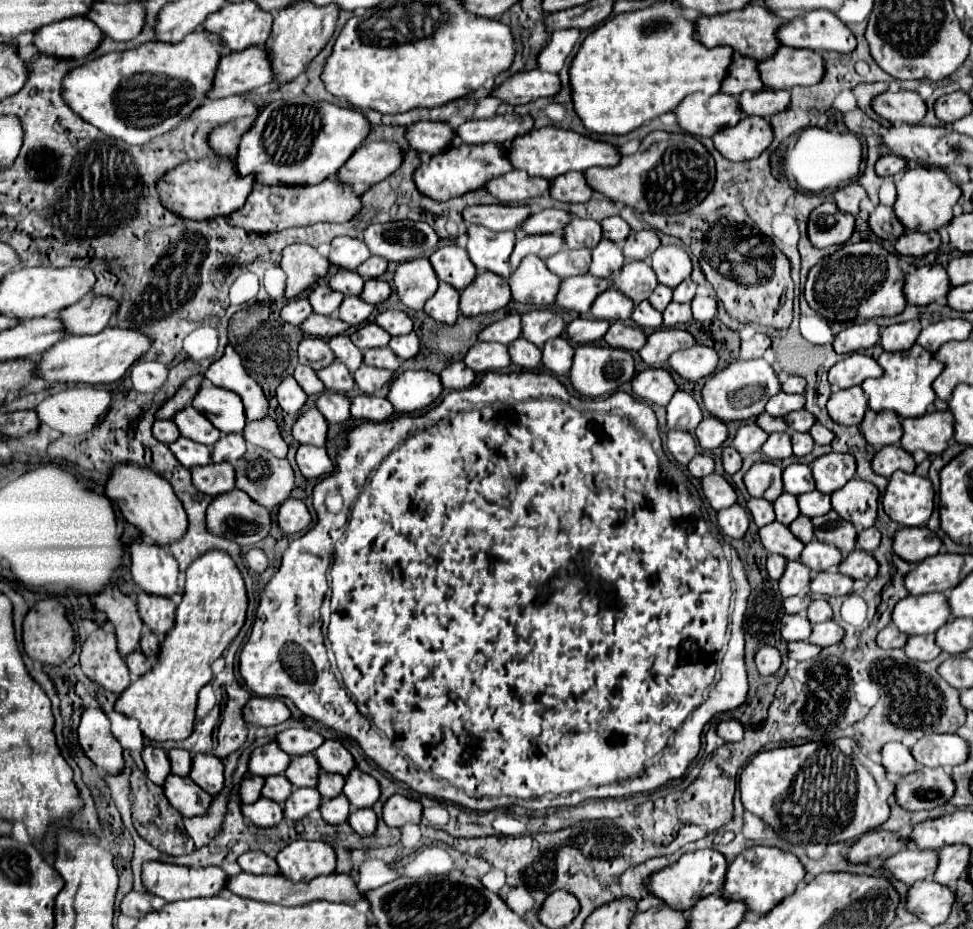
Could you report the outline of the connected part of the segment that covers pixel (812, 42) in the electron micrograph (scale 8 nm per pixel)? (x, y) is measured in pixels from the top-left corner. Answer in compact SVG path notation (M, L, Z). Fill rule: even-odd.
M812 10L800 18L784 22L776 30L780 44L810 50L852 52L856 48L854 34L832 12Z

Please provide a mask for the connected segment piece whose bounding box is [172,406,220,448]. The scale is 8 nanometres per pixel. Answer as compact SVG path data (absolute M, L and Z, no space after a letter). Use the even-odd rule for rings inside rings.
M186 406L186 408L182 408L180 412L176 412L172 420L176 422L176 426L178 426L178 430L180 430L180 434L182 434L184 438L190 438L190 440L194 440L194 442L200 442L200 444L204 444L204 446L208 446L208 448L212 448L212 446L218 442L218 438L220 438L218 428L214 428L200 412L198 412L196 408L192 408L192 406Z

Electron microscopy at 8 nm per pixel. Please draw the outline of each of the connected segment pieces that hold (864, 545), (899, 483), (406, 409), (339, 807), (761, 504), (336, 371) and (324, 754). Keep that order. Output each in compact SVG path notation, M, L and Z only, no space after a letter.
M864 528L858 532L858 548L864 552L874 552L874 548L878 548L878 540L880 540L880 532L876 528Z
M894 472L882 496L884 512L902 526L924 526L934 510L934 488L928 478Z
M408 370L394 378L388 400L400 414L420 412L430 406L442 392L442 382L428 370Z
M336 796L336 798L332 798L332 800L324 800L322 804L320 804L320 814L322 814L322 818L328 822L328 824L342 824L342 822L346 822L348 820L348 816L350 816L350 804L348 804L348 800L346 800L346 796Z
M750 498L750 500L746 502L746 506L748 506L748 510L750 510L750 514L752 514L752 520L754 520L754 524L756 524L758 528L762 528L764 524L770 524L770 522L776 520L776 518L774 518L774 508L772 508L772 504L766 502L766 500Z
M334 360L330 366L322 368L316 372L316 376L324 382L324 386L332 392L340 392L340 394L348 394L350 390L354 390L354 378L348 372L348 368L340 362Z
M324 740L322 746L318 746L312 756L316 756L318 766L324 772L336 772L346 776L346 772L350 772L356 764L352 754L338 742L338 740Z

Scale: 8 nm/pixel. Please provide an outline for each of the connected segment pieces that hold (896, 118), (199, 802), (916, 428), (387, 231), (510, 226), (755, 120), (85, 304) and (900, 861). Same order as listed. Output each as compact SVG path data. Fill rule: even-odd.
M898 90L898 92L882 92L872 98L872 110L892 122L908 122L908 124L918 124L926 116L926 104L924 100L912 92L912 90Z
M170 774L166 778L164 794L170 800L170 804L182 814L182 816L200 816L210 806L212 796L208 792L202 792L198 784L194 784L188 776L176 776Z
M932 412L918 418L902 420L902 438L900 446L906 452L924 450L926 454L942 454L948 448L948 442L954 434L954 420L950 420L950 412Z
M386 222L370 224L364 232L370 254L390 262L430 258L438 248L438 234L426 222Z
M490 204L490 206L470 206L462 212L466 224L482 224L494 232L516 230L528 216L530 206L508 206L508 204Z
M742 116L742 120L736 126L720 128L714 134L714 146L716 150L732 160L752 160L758 158L770 144L772 132L770 124L760 116Z
M84 296L76 304L64 308L60 312L60 322L68 336L82 336L82 334L98 334L102 328L108 326L108 320L114 316L116 300L108 296Z
M904 848L886 860L882 864L882 870L890 872L890 876L896 878L898 882L912 886L918 880L930 878L930 872L934 872L934 864L938 862L934 860L934 856L938 856L936 850L918 852L916 848Z

